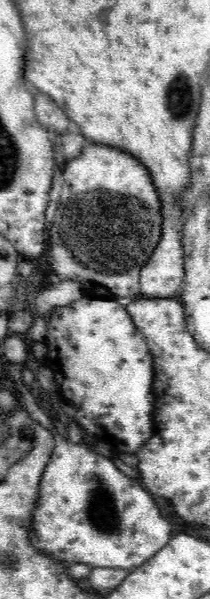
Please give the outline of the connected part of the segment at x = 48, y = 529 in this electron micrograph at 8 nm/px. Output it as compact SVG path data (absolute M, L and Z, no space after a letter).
M59 434L55 435L55 443L51 459L39 482L39 501L35 502L31 512L33 522L29 526L29 539L33 547L45 555L53 555L55 561L64 566L87 564L93 570L117 568L130 573L154 557L172 539L171 522L161 517L157 502L139 478L127 477L117 469L113 458L102 456L85 444L71 444Z

